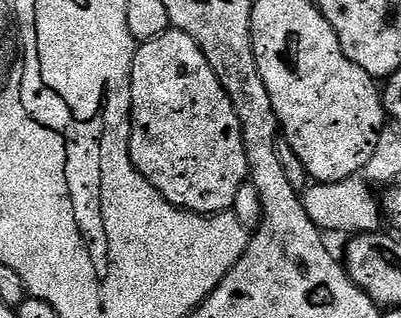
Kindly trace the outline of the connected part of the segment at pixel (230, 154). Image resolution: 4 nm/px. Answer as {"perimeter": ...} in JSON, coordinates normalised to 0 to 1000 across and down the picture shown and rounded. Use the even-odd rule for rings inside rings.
{"perimeter":[[[431,91],[414,97],[399,116],[352,138],[334,164],[334,201],[324,233],[324,491],[329,519],[372,575],[389,591],[421,638],[454,664],[484,664],[491,676],[551,676],[571,667],[589,632],[589,607],[599,607],[606,575],[616,572],[623,522],[608,481],[608,431],[599,406],[599,368],[589,368],[589,343],[579,343],[579,318],[569,318],[569,292],[559,292],[559,267],[539,242],[529,204],[519,204],[519,179],[456,97]]]}

